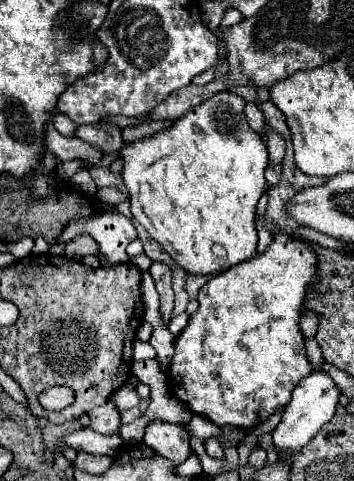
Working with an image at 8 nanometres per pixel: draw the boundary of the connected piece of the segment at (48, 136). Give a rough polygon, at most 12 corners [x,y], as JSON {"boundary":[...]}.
{"boundary":[[45,126],[45,148],[61,162],[87,158],[89,144]]}

